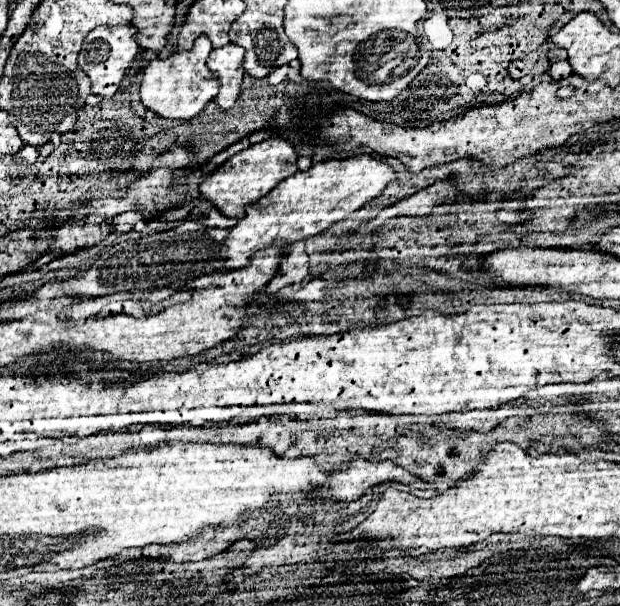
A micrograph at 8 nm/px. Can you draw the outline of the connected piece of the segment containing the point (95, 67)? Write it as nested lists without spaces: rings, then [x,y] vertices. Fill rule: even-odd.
[[[125,24],[125,26],[101,26],[101,28],[91,30],[85,36],[83,48],[79,54],[79,66],[91,78],[91,92],[93,94],[99,94],[103,98],[111,98],[117,92],[127,68],[131,66],[133,58],[139,52],[139,46],[133,40],[133,34],[135,34],[135,26]]]

